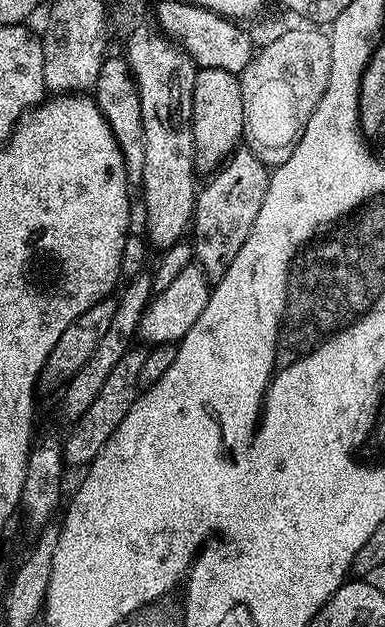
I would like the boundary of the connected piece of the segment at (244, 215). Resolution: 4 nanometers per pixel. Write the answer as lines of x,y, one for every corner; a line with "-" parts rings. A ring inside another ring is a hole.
240,147
210,174
195,195
193,218
193,257
200,269
212,282
219,281
229,271
229,263
237,259
237,251
245,247
257,211
265,203
265,191
269,191
272,170
253,151

